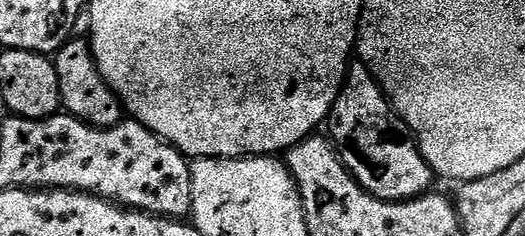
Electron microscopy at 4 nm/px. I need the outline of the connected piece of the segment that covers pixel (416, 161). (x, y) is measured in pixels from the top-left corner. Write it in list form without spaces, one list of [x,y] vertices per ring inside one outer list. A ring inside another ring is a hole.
[[[350,61],[347,85],[335,100],[327,119],[328,126],[341,163],[367,193],[385,202],[410,202],[421,194],[430,193],[432,186],[429,185],[435,181],[433,169],[364,62]]]

